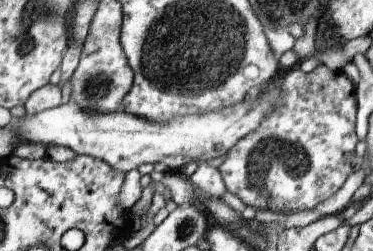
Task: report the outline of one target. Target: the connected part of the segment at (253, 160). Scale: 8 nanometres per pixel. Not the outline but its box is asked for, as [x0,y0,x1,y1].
[218,64,357,214]

